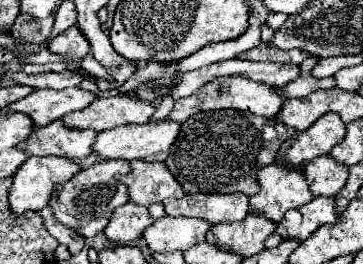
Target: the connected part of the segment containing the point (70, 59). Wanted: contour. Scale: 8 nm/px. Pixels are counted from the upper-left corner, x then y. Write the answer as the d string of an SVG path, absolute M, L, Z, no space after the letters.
M72 26L64 34L52 38L48 42L48 50L58 56L64 56L66 68L74 72L74 70L80 70L80 62L90 52L90 46L88 46L88 40L84 38L84 34L80 34L78 26Z

